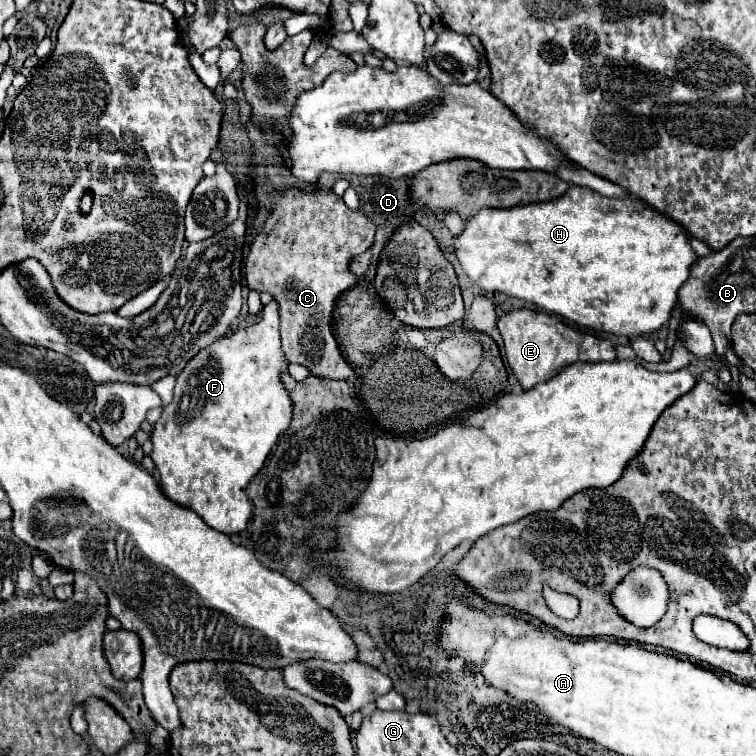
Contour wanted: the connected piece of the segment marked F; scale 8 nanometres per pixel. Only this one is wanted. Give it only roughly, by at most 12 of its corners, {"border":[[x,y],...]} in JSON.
{"border":[[277,303],[177,375],[165,495],[227,535],[289,429]]}

